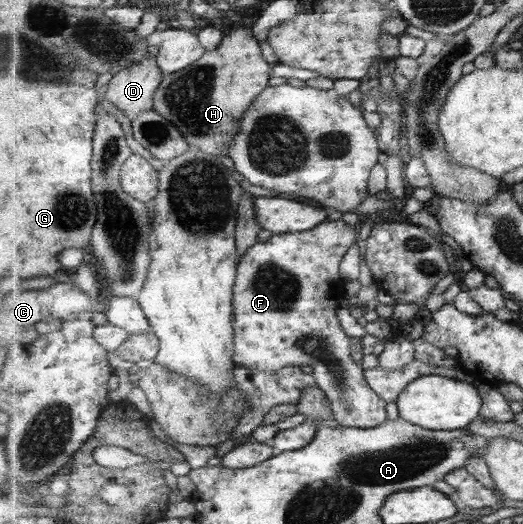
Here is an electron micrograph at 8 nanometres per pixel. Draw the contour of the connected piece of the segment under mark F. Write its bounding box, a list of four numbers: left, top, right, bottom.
[234,219,389,428]

